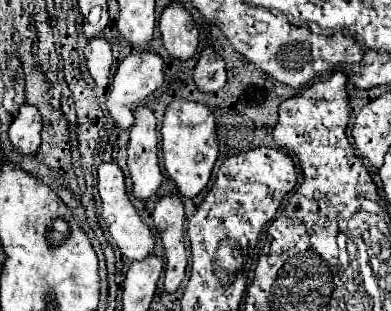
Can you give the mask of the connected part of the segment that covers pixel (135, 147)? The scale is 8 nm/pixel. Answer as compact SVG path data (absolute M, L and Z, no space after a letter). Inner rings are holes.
M138 105L134 111L134 125L128 143L128 167L134 183L134 197L152 197L162 183L162 173L158 167L156 117L152 109L144 105Z

